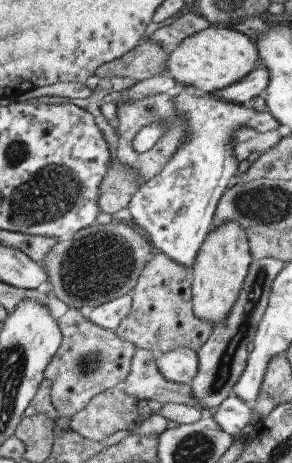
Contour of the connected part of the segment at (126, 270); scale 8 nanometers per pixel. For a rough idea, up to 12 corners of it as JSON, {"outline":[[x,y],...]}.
{"outline":[[130,222],[93,223],[42,265],[59,300],[131,295],[155,250]]}

